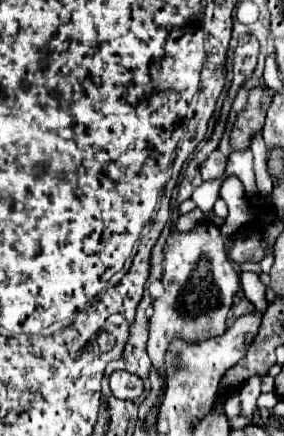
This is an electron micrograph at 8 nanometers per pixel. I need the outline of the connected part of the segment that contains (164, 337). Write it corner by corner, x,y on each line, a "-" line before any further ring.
198,224
192,232
174,232
164,246
166,268
162,276
164,294
154,300
154,314
150,318
148,356
156,368
164,372
164,354
172,338
206,340
226,332
226,318
232,306
234,292
240,288
238,274
228,260
224,236
216,224

